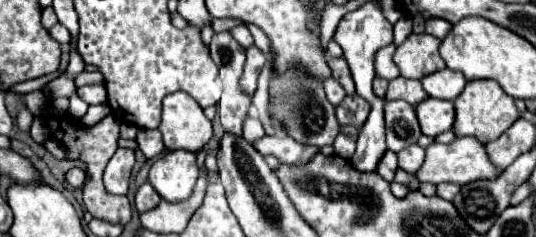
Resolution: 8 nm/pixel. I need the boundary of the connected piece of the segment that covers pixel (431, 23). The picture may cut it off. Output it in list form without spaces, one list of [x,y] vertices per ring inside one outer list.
[[[429,19],[425,23],[425,33],[435,35],[439,39],[445,39],[447,33],[449,33],[449,29],[451,29],[451,23],[447,23],[445,19]]]

